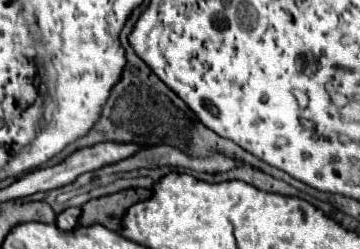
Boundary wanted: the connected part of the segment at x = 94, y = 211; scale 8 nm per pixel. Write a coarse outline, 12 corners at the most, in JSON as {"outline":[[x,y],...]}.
{"outline":[[125,189],[91,199],[79,225],[99,223],[119,231],[123,213],[151,197],[149,189]]}

